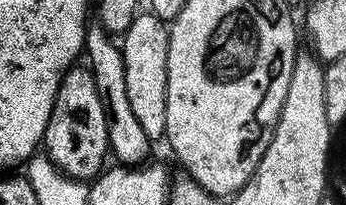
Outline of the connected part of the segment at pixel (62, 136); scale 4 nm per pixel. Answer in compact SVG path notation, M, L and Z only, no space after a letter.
M72 65L63 74L53 109L49 113L42 146L47 158L52 159L63 174L73 179L90 181L104 170L108 162L106 159L109 159L105 109L101 109L101 97L97 97L95 77L86 66Z

